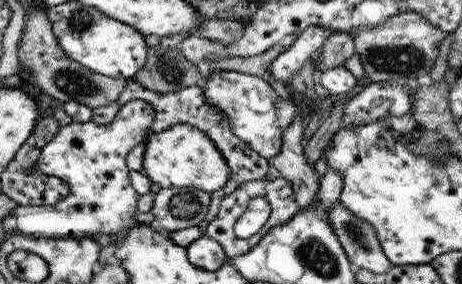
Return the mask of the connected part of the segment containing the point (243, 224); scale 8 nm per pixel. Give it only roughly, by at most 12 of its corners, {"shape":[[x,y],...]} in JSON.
{"shape":[[264,196],[254,197],[234,223],[237,238],[258,233],[271,212]]}

